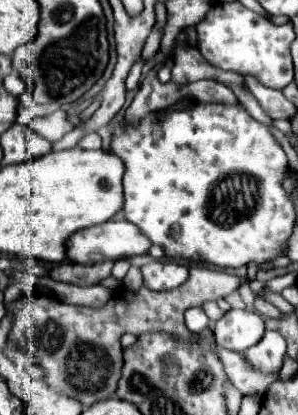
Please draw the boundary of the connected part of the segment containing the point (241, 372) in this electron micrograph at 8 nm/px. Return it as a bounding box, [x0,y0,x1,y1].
[217,348,279,394]

